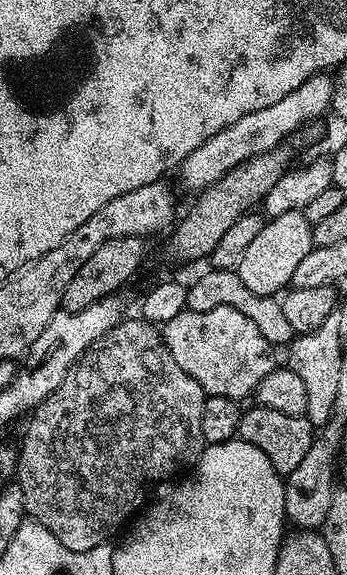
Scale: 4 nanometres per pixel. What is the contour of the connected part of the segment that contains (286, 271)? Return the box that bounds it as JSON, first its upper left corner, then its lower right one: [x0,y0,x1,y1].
[237,211,312,296]

